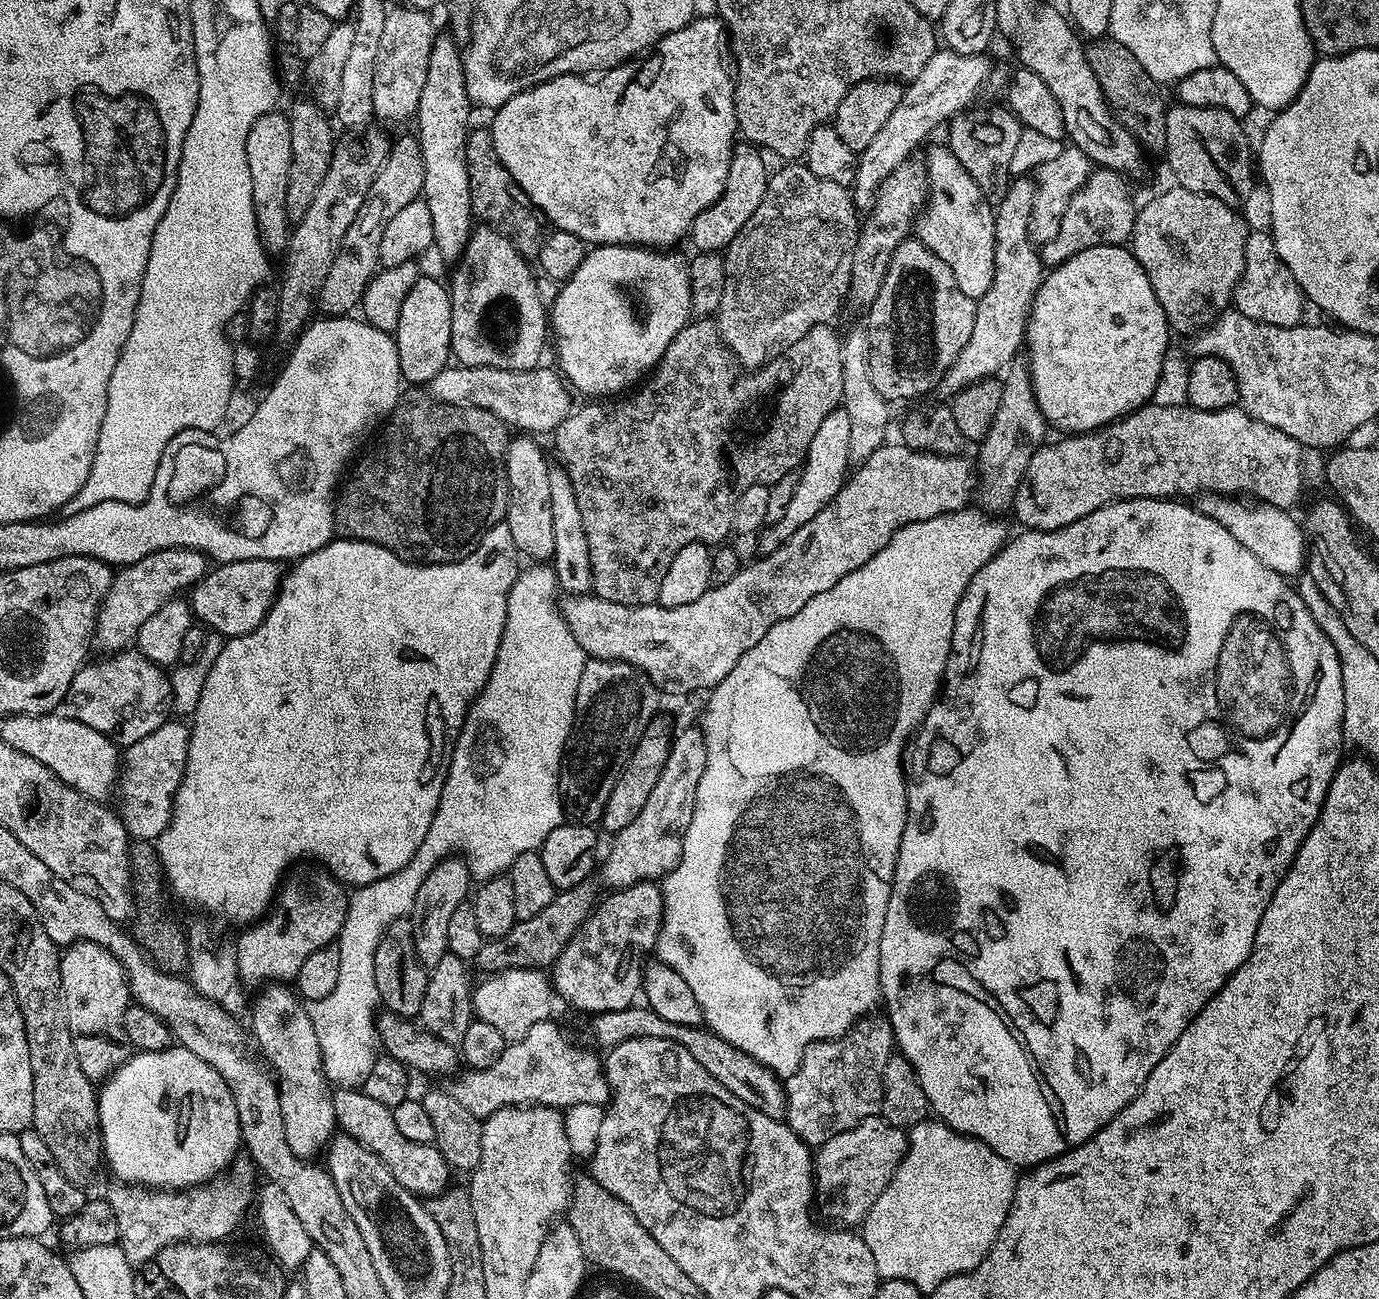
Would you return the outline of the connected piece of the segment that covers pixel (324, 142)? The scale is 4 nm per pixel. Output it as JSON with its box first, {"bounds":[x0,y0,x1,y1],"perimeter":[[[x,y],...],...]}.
{"bounds":[286,98,338,222],"perimeter":[[[305,98],[293,106],[290,111],[290,186],[286,186],[286,210],[289,221],[295,222],[306,214],[306,206],[318,194],[318,186],[322,186],[322,178],[326,178],[326,170],[332,164],[332,152],[336,149],[338,137],[332,133],[334,124],[326,117],[325,109],[315,100]]]}

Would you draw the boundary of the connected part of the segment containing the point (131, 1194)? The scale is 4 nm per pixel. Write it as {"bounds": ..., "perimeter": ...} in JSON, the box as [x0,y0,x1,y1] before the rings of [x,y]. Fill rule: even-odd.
{"bounds":[106,1158,258,1266],"perimeter":[[[237,1158],[230,1167],[215,1180],[207,1184],[187,1190],[149,1190],[143,1186],[129,1186],[119,1182],[106,1193],[108,1205],[114,1210],[114,1218],[118,1218],[118,1245],[125,1252],[126,1258],[133,1266],[151,1265],[156,1256],[166,1246],[181,1242],[220,1242],[236,1228],[236,1223],[244,1216],[247,1208],[254,1204],[254,1189],[258,1184],[258,1172],[251,1160]]]}

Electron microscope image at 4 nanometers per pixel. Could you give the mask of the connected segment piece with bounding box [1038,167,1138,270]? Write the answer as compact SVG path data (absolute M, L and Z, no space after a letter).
M1097 167L1088 175L1088 181L1076 191L1074 198L1070 198L1070 206L1066 206L1066 214L1062 214L1058 234L1054 234L1050 242L1039 245L1040 262L1045 269L1056 268L1074 254L1090 250L1090 246L1123 245L1131 241L1138 204L1132 201L1128 184L1123 178L1114 168Z

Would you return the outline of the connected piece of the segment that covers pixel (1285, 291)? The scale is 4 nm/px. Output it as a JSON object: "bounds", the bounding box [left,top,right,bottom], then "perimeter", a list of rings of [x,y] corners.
{"bounds":[1235,231,1306,328],"perimeter":[[[1249,231],[1244,251],[1244,269],[1240,281],[1236,283],[1235,311],[1246,314],[1246,318],[1254,318],[1254,322],[1289,328],[1305,319],[1304,304],[1306,305],[1304,291],[1296,285],[1294,274],[1290,274],[1282,258],[1278,258],[1278,250],[1271,235],[1267,231]]]}

